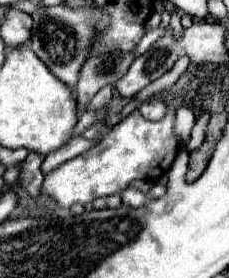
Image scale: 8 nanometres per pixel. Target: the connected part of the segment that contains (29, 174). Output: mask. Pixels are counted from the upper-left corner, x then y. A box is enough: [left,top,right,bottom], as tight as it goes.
[20,154,44,198]

